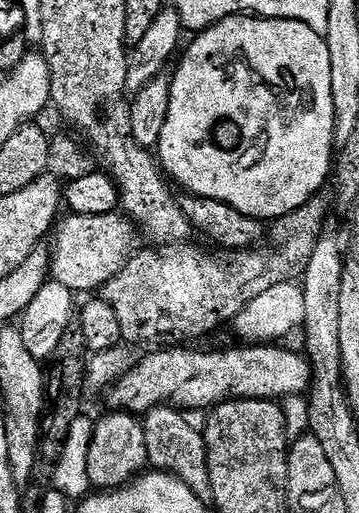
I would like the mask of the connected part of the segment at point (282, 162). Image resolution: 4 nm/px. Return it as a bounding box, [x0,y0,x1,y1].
[156,16,336,222]

